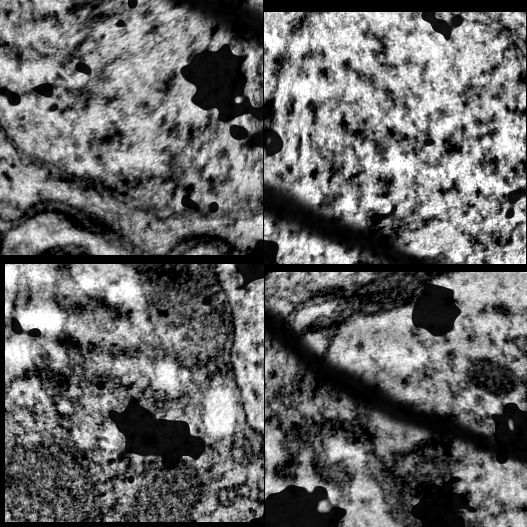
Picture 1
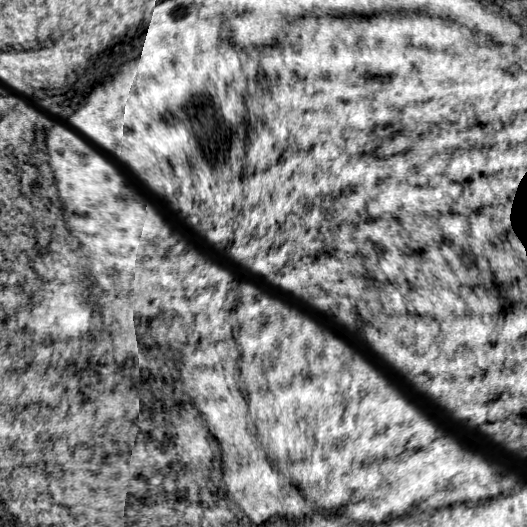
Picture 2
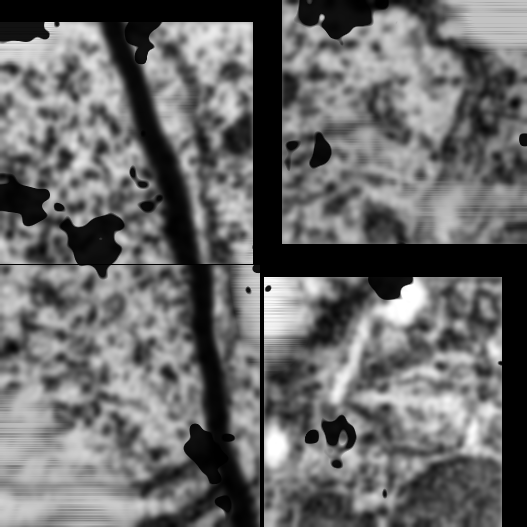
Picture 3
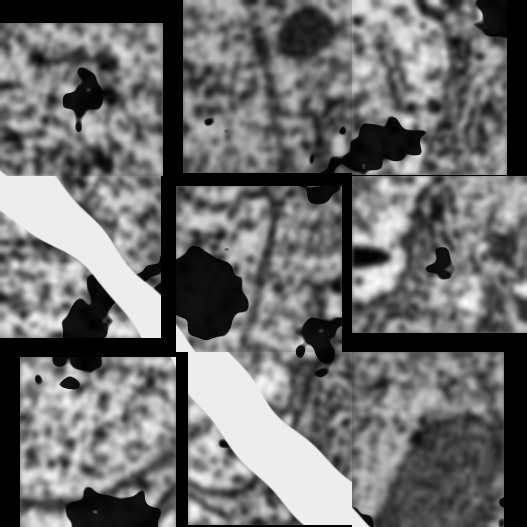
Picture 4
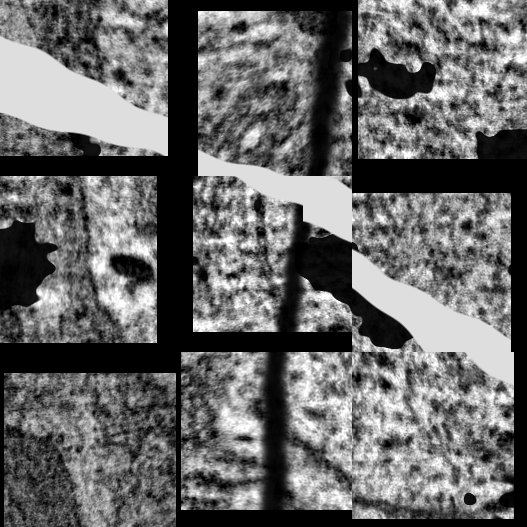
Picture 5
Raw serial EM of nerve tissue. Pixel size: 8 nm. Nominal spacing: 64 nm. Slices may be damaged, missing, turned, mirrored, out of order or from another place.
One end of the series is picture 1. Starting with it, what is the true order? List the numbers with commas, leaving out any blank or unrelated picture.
1, 3, 2, 4, 5

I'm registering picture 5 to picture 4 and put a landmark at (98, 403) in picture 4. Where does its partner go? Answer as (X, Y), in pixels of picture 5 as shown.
(363, 390)

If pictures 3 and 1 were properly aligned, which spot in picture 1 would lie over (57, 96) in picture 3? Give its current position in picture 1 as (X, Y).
(481, 105)

